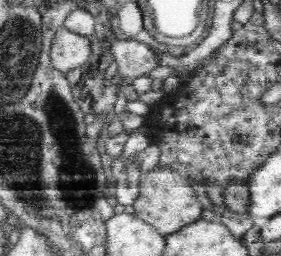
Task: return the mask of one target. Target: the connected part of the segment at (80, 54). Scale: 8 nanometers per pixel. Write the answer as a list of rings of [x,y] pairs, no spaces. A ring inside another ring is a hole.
[[[65,27],[55,33],[50,49],[53,68],[67,73],[83,65],[91,55],[89,36],[79,35]]]

